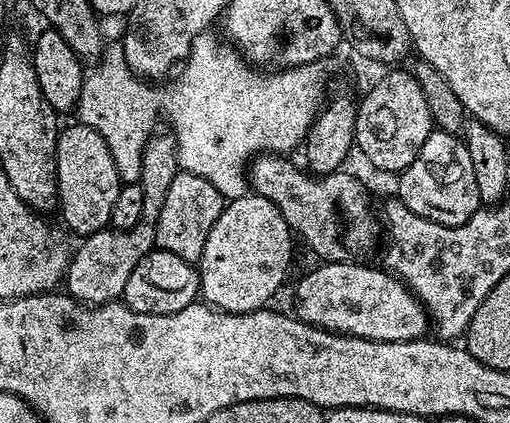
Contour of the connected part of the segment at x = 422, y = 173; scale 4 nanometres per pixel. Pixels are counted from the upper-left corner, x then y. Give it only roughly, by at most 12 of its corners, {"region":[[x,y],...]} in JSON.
{"region":[[433,129],[396,179],[417,218],[464,227],[482,205],[471,152]]}

